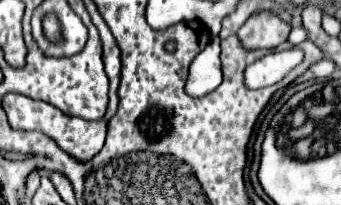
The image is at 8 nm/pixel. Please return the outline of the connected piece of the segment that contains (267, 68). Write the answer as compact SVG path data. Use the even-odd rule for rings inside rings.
M298 47L286 49L286 51L276 51L268 53L244 71L244 81L252 89L268 87L278 81L282 81L296 65L300 65L304 59L304 51Z

